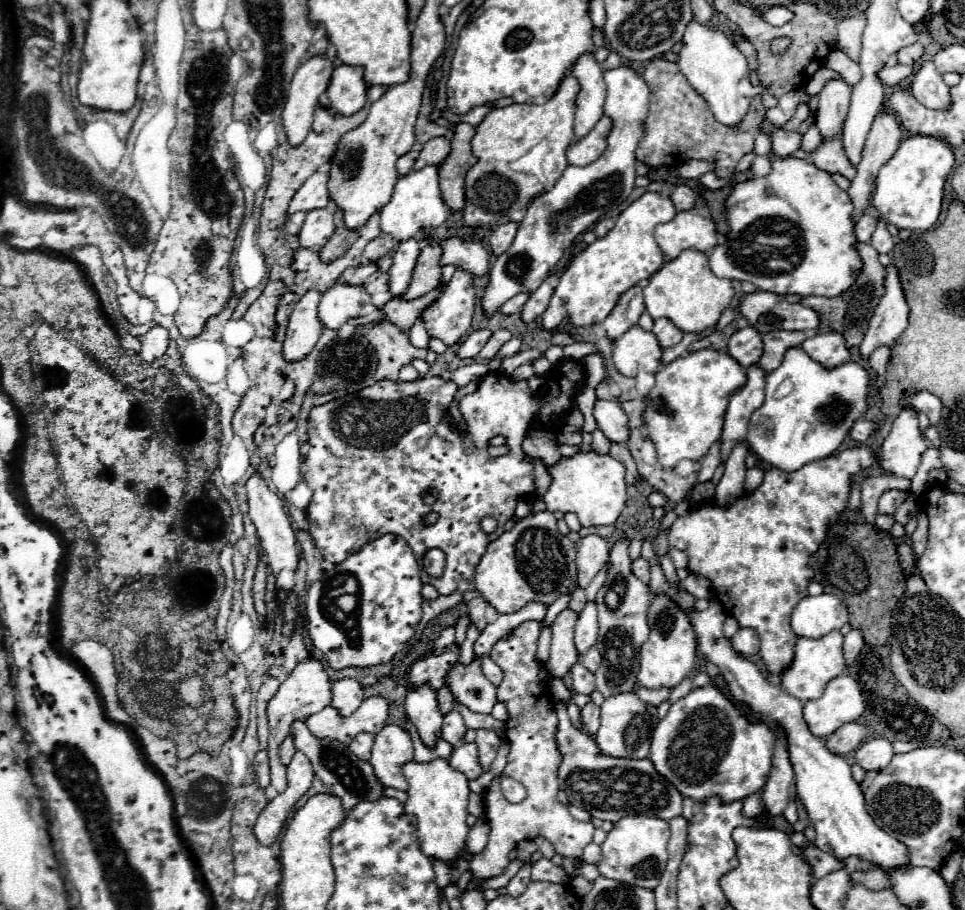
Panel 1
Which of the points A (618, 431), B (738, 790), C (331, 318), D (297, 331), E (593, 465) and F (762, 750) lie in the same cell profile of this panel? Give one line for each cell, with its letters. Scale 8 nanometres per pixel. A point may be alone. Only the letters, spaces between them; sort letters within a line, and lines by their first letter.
A
B F
C
D
E

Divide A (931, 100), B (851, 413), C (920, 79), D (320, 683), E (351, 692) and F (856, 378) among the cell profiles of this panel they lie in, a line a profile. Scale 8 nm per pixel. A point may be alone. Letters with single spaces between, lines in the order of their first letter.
A C
B F
D
E

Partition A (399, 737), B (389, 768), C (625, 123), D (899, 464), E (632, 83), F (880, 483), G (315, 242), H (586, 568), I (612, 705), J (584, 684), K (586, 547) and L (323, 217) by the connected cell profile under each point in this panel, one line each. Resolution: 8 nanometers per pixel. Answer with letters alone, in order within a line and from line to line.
A B
C E
D
F
G L
H K
I
J

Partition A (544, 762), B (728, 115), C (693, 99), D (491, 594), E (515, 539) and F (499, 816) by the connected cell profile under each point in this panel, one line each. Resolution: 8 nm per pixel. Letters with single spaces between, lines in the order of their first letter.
A F
B
C
D E

